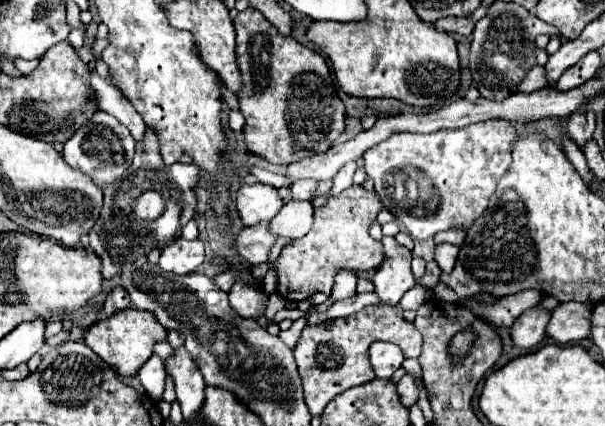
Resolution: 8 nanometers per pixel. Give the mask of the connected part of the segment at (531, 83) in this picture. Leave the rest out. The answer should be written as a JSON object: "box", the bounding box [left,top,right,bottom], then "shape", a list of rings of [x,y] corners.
{"box":[518,65,546,91],"shape":[[[536,65],[532,67],[530,75],[526,75],[526,81],[518,87],[518,91],[536,91],[536,89],[542,89],[546,87],[546,69],[542,65]]]}

